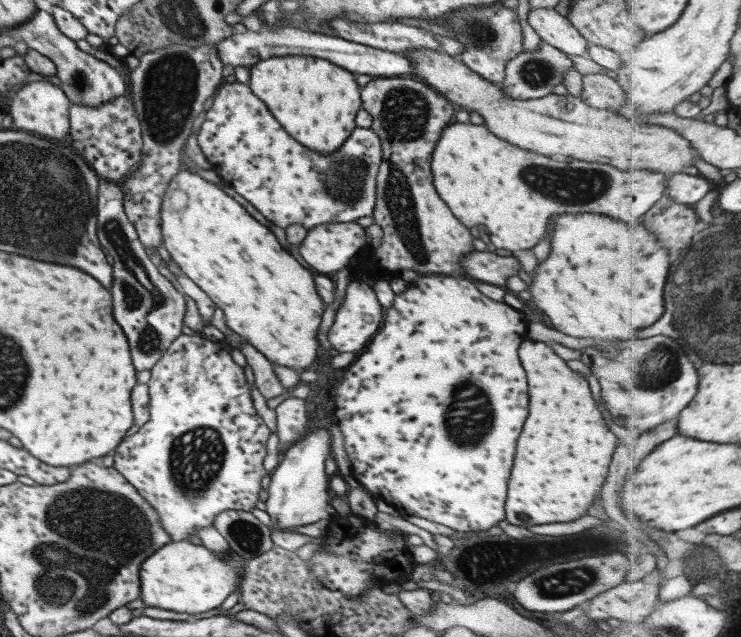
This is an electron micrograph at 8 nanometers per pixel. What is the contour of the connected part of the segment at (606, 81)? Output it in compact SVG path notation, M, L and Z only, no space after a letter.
M588 73L582 76L579 98L591 108L619 110L625 104L625 95L611 73Z

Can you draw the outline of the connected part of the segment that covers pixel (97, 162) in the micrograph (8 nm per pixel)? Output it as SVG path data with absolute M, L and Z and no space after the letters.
M119 95L94 107L71 103L71 107L68 108L68 123L69 147L84 158L99 179L117 184L134 169L134 166L137 166L142 147L140 126L133 103L125 96Z

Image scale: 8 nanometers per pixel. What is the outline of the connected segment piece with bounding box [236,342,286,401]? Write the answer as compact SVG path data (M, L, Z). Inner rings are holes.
M247 342L236 348L245 356L247 365L253 372L254 384L261 396L267 401L275 396L284 395L285 389L274 374L274 366L254 350Z

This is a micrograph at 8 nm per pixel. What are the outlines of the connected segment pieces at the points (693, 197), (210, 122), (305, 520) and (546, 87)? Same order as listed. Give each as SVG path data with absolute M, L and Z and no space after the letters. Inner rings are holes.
M685 173L670 175L666 190L667 197L690 206L694 206L697 202L711 194L711 192L709 179L699 174L689 175Z
M223 81L216 89L213 102L205 110L205 119L195 138L203 156L211 164L210 169L267 221L279 228L298 224L306 230L317 225L353 222L364 216L372 216L376 199L376 174L382 157L379 141L371 128L355 128L339 149L329 154L311 152L279 126L275 117L263 106L263 101L253 96L247 85L237 81Z
M325 426L311 428L285 452L283 460L269 473L265 512L273 527L287 531L293 526L311 524L317 520L331 520L337 512L331 505L328 476L325 475L325 458L331 455L329 431Z
M536 41L531 51L521 51L515 58L507 61L504 68L504 77L499 86L502 91L515 100L529 100L541 98L551 93L553 86L562 84L564 72L574 69L571 60L564 52L557 50L554 46L541 41Z

